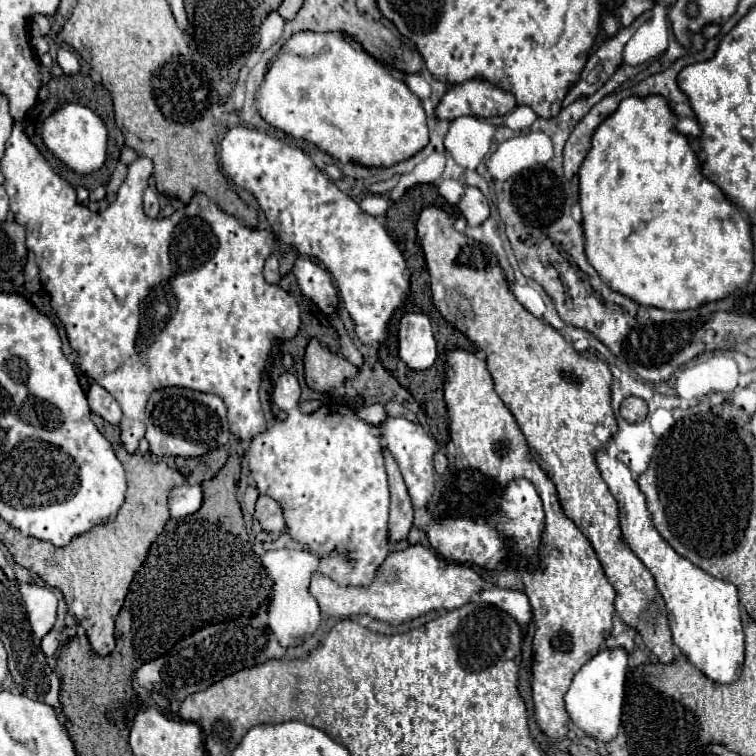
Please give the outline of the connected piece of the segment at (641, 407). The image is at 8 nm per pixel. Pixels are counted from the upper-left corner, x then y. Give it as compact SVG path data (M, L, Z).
M627 397L621 403L621 417L627 423L641 423L647 417L647 403L639 397Z

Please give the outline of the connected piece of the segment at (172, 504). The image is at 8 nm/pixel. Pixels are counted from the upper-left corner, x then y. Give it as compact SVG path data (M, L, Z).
M179 485L169 493L169 511L171 517L179 519L179 517L187 517L193 515L195 511L199 511L203 503L203 491L201 485Z

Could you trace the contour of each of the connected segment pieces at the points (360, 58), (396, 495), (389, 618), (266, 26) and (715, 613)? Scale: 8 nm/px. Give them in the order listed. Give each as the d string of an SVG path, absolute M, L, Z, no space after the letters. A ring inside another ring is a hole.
M301 31L291 35L267 65L265 79L257 93L257 109L269 125L315 143L321 151L343 163L355 161L365 167L391 167L413 157L429 143L421 101L401 79L395 79L371 55L353 49L345 35L339 33Z
M383 449L383 455L385 455L385 469L389 475L389 489L391 489L389 539L399 541L405 539L409 529L413 527L413 503L395 457L389 453L389 449Z
M409 545L405 551L389 553L375 573L369 587L349 585L343 587L323 573L313 573L309 591L317 599L321 613L341 619L349 615L369 615L391 625L411 621L435 609L457 609L463 607L483 587L483 579L463 563L447 563L441 555L433 553L423 545Z
M271 11L265 21L261 23L259 30L259 43L257 45L257 52L263 53L265 49L269 49L283 33L283 17L279 15L279 11Z
M599 449L597 467L611 495L619 503L619 521L621 521L623 539L651 571L655 585L665 599L669 627L675 645L709 679L717 683L735 681L743 667L743 629L741 629L737 587L729 581L705 573L689 559L675 553L675 549L653 527L651 513L647 511L645 505L645 495L641 493L637 481L631 477L631 471L625 463L621 463L615 457L609 457L607 451Z

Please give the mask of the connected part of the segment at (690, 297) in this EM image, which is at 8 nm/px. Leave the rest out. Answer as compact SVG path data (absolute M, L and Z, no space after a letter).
M647 95L643 99L639 97L627 97L621 101L617 111L609 115L595 131L591 141L591 151L587 153L587 159L581 163L579 169L579 205L583 211L583 233L585 233L585 255L587 261L595 267L595 271L601 275L601 279L611 287L613 291L619 291L621 295L627 295L629 299L635 299L641 305L647 307L659 307L667 311L683 311L683 309L695 309L709 301L719 301L727 295L731 295L735 289L745 287L753 273L753 237L749 221L741 217L741 213L735 209L735 205L725 197L725 193L701 173L701 161L699 155L691 149L691 143L685 135L675 131L677 119L671 115L671 107L667 107L667 99L659 99L659 95Z

